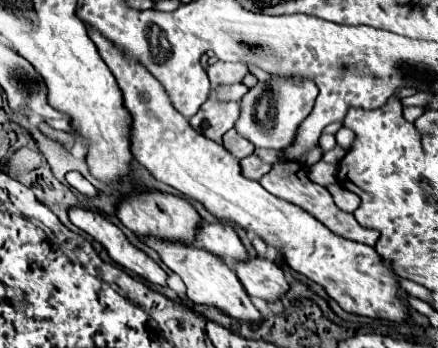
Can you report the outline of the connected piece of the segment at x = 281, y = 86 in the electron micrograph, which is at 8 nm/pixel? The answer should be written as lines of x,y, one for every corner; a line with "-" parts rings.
271,77
269,83
257,83
241,99
241,117
235,125
237,133
249,139
255,147
285,149
291,145
297,125
311,113
317,97
317,85
313,81
297,81
291,77

